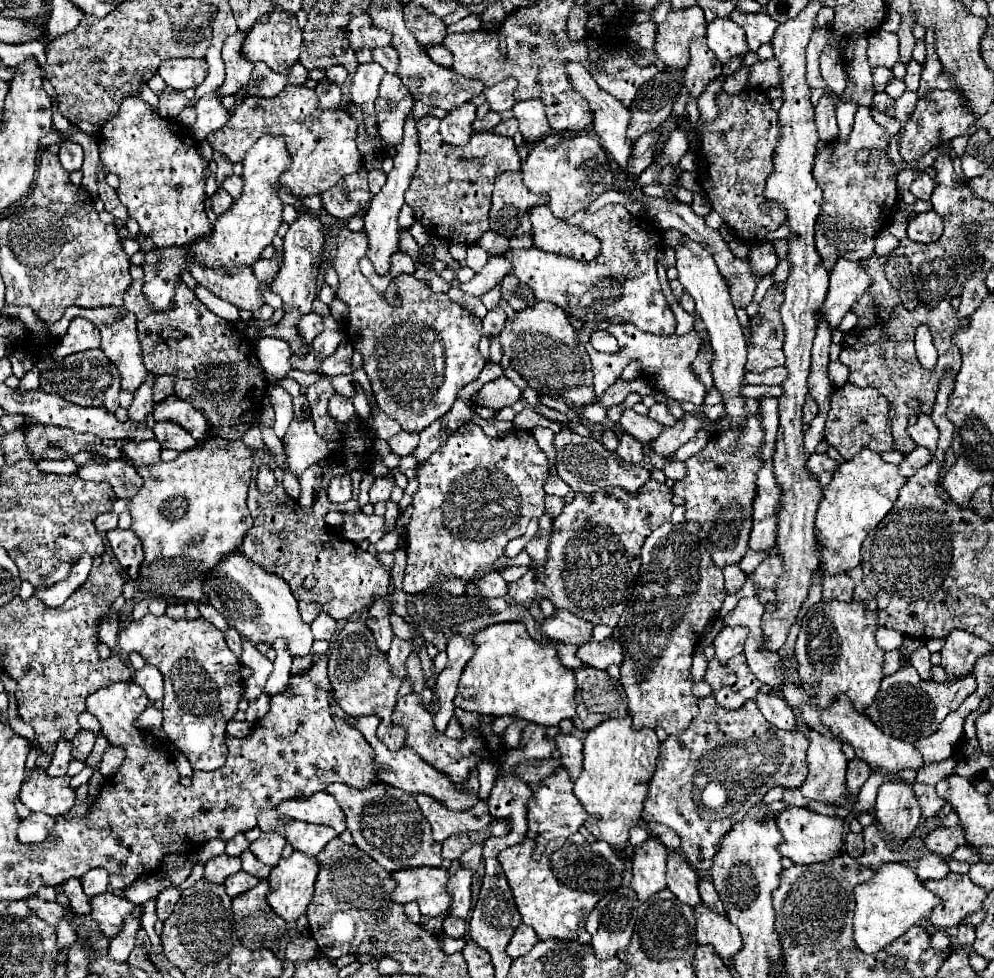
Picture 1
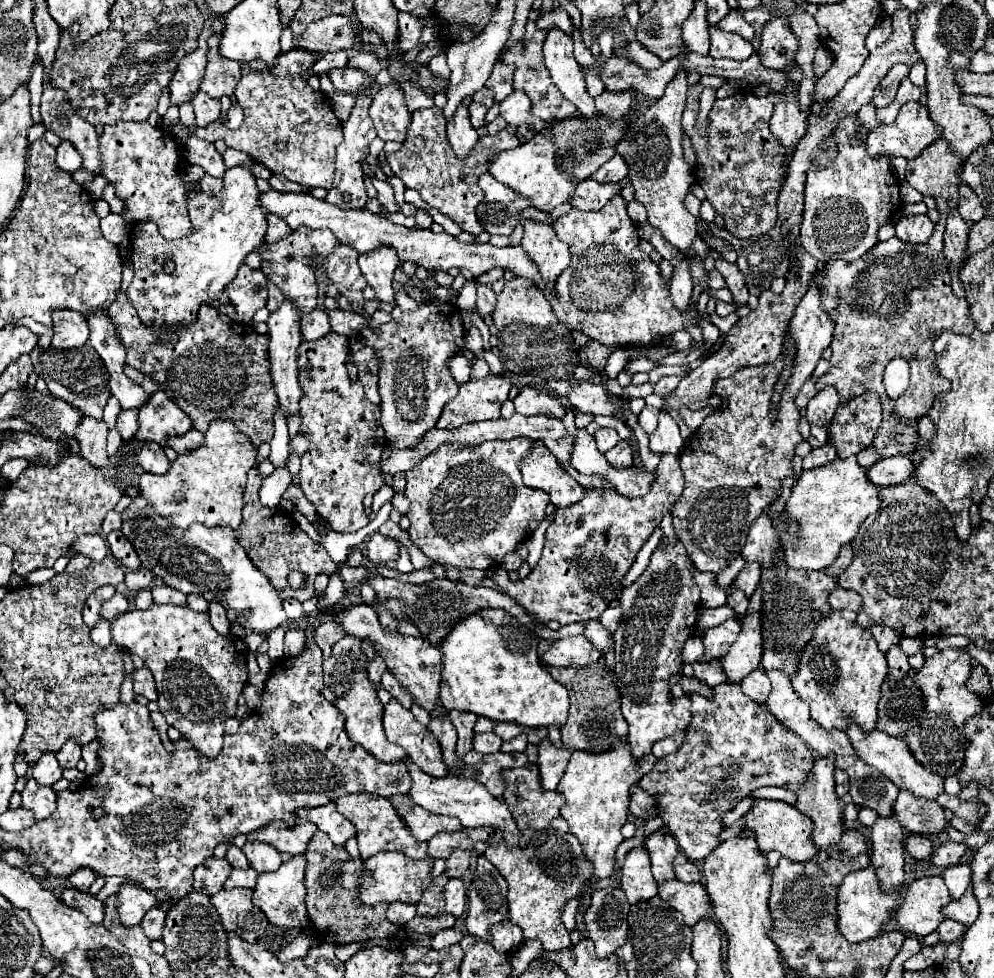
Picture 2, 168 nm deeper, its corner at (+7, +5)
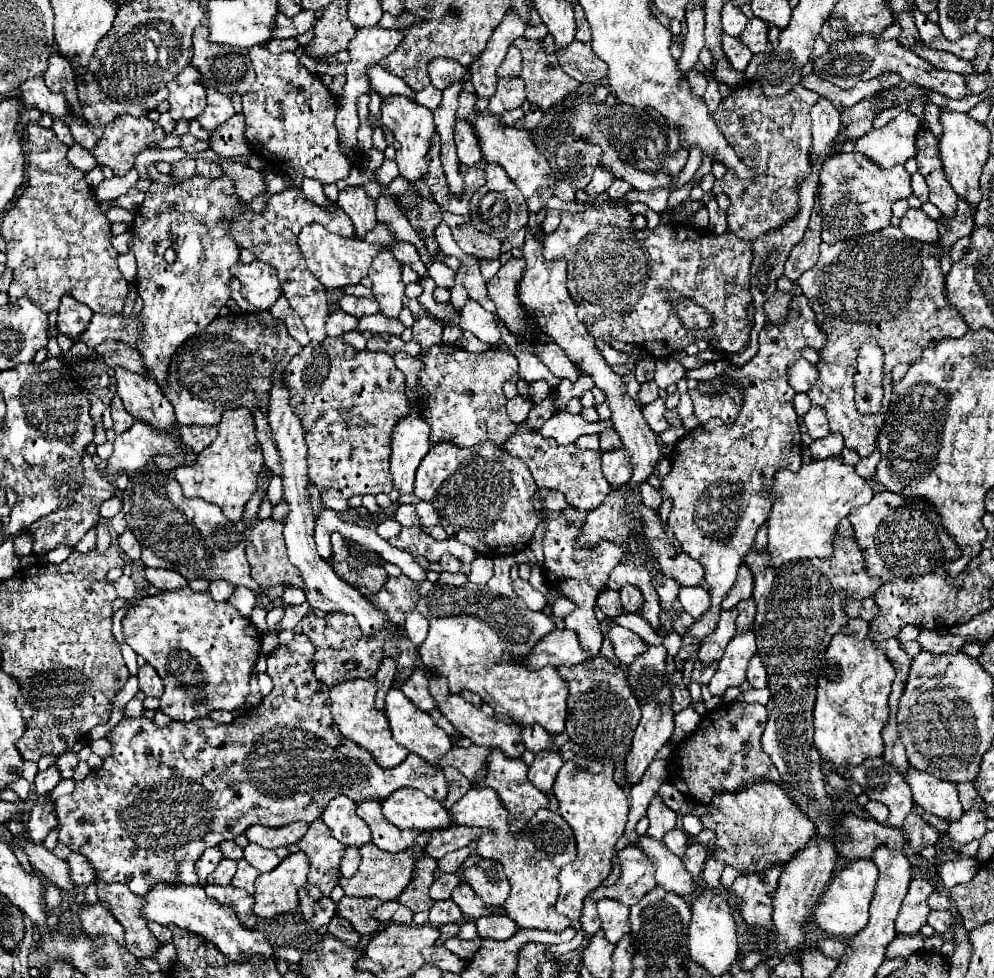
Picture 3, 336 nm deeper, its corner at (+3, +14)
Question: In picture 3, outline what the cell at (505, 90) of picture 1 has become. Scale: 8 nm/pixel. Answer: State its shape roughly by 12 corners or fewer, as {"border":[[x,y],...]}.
{"border":[[511,44],[499,76],[519,76],[521,52]]}

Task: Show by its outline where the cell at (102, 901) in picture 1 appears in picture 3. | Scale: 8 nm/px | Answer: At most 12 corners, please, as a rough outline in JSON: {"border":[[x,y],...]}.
{"border":[[155,886],[143,916],[203,936],[231,960],[273,946],[203,886]]}

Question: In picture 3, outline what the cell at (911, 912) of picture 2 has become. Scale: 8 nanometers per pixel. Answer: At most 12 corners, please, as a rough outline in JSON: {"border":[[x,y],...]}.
{"border":[[913,880],[903,898],[895,932],[919,934],[935,886]]}

